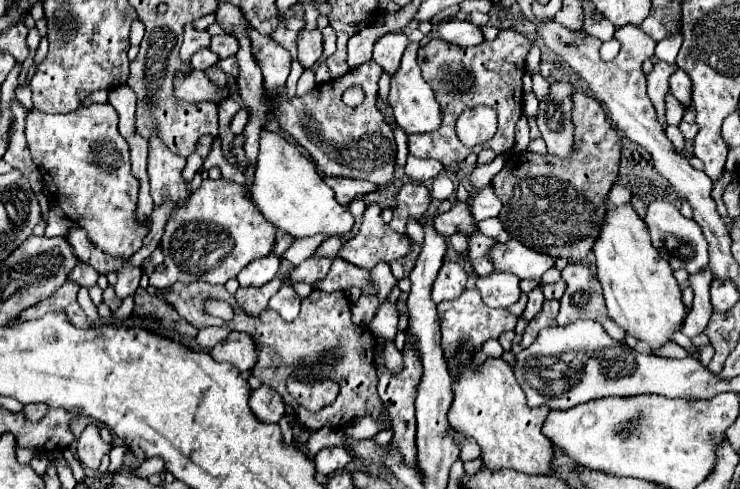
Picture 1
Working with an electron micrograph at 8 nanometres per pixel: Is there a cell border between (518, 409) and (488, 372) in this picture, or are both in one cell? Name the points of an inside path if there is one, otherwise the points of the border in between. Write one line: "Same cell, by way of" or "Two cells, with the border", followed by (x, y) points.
Same cell, by way of (506, 403)

